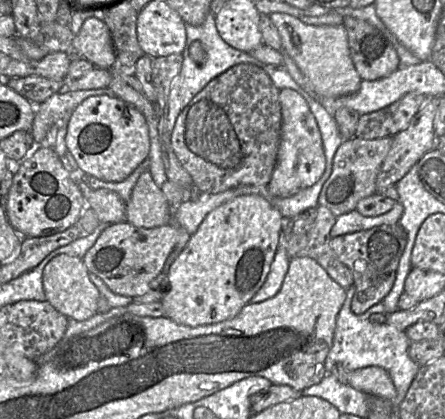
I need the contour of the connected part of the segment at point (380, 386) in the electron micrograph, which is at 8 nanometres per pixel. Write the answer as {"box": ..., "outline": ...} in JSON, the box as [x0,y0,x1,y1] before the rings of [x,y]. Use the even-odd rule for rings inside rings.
{"box":[348,366,397,401],"outline":[[[378,366],[348,371],[348,385],[359,391],[390,401],[397,396],[397,390],[389,373]]]}

